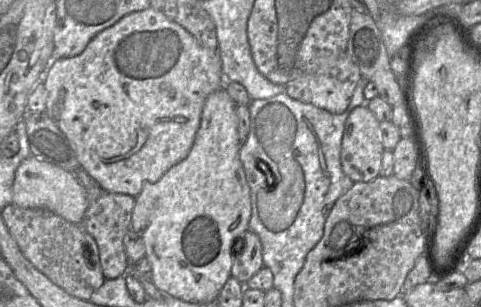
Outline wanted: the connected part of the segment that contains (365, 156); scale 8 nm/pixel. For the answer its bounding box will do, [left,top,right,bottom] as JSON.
[340,105,385,182]

